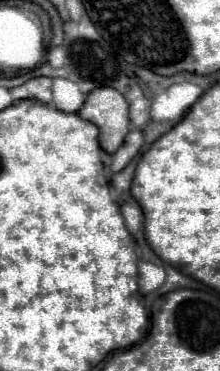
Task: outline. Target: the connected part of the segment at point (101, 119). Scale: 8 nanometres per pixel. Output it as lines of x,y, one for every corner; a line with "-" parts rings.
112,87
94,89
78,115
100,129
100,147
110,155
118,151
130,131
128,101

